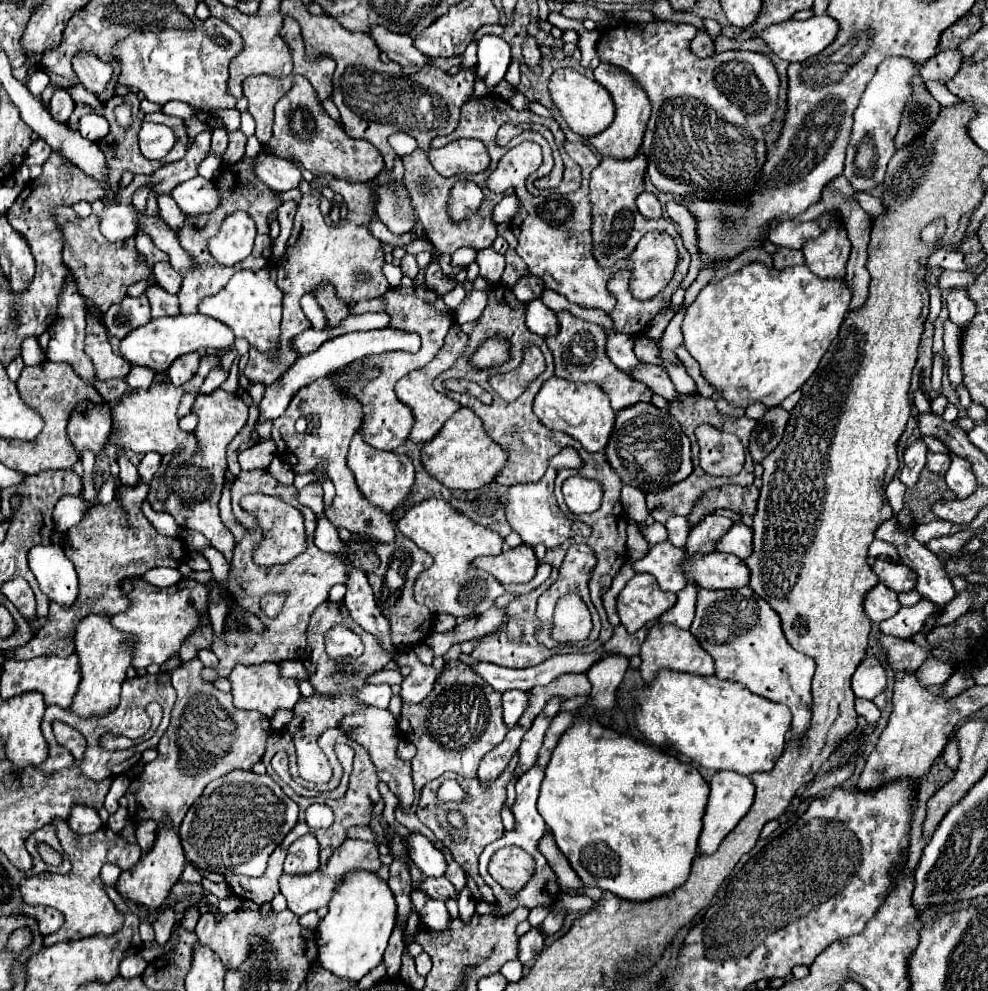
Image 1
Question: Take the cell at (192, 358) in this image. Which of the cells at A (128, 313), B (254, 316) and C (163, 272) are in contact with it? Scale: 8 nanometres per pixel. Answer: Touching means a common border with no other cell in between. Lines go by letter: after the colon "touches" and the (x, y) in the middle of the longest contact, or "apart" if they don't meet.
A: apart
B: apart
C: apart

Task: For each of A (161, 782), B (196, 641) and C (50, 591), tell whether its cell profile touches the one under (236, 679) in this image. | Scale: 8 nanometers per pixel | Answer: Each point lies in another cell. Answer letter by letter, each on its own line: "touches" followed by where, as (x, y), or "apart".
A: touches (247, 710)
B: apart
C: apart

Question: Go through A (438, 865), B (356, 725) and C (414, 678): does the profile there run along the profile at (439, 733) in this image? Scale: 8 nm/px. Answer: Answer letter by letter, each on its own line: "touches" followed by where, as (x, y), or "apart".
A: touches (446, 863)
B: touches (414, 791)
C: touches (428, 694)

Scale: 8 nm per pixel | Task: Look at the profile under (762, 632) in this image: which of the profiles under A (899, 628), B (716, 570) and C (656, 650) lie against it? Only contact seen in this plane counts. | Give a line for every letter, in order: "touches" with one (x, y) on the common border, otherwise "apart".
A: apart
B: touches (724, 589)
C: touches (704, 650)

